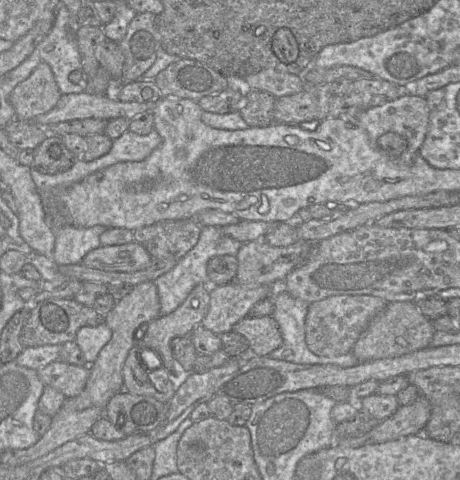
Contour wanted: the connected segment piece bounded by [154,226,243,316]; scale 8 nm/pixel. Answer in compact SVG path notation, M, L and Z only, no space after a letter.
M203 226L196 246L182 257L173 269L154 281L160 302L160 315L168 315L176 310L197 285L209 284L207 265L213 257L221 255L236 256L242 244L240 241L225 235L221 227Z

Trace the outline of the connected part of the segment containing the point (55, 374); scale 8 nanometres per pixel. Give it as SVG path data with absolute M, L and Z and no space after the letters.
M57 360L39 370L38 376L45 386L51 386L66 399L71 399L84 390L89 373L88 365L76 366Z

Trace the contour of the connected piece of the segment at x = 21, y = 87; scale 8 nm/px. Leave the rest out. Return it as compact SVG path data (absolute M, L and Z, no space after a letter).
M40 63L10 94L10 102L16 113L15 119L31 121L48 113L57 105L61 96L50 66Z

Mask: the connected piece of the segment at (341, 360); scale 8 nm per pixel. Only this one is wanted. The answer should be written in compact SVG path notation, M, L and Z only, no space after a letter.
M282 288L270 297L275 305L272 315L282 334L282 345L268 356L275 360L284 360L298 364L334 364L352 367L359 363L352 353L319 356L310 351L306 344L305 321L310 303L292 297Z

